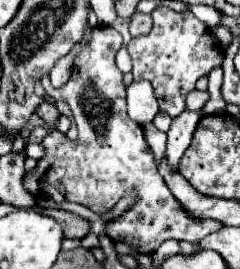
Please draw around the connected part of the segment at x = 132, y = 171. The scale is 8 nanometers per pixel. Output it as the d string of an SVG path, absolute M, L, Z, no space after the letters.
M99 25L93 31L91 45L87 45L75 57L71 79L61 89L53 89L45 77L45 93L57 101L65 101L71 107L79 137L71 141L58 130L47 134L41 142L45 157L41 157L37 165L25 173L23 187L35 197L39 197L37 191L47 193L47 189L53 187L61 191L67 201L81 203L97 215L109 213L121 197L135 191L135 205L129 207L121 217L105 223L105 233L113 241L123 241L127 245L133 243L149 253L153 253L165 239L201 241L209 233L221 229L223 223L215 219L191 217L157 173L155 157L145 141L141 125L127 115L123 73L115 65L115 53L121 49L121 45L123 39L113 27Z

